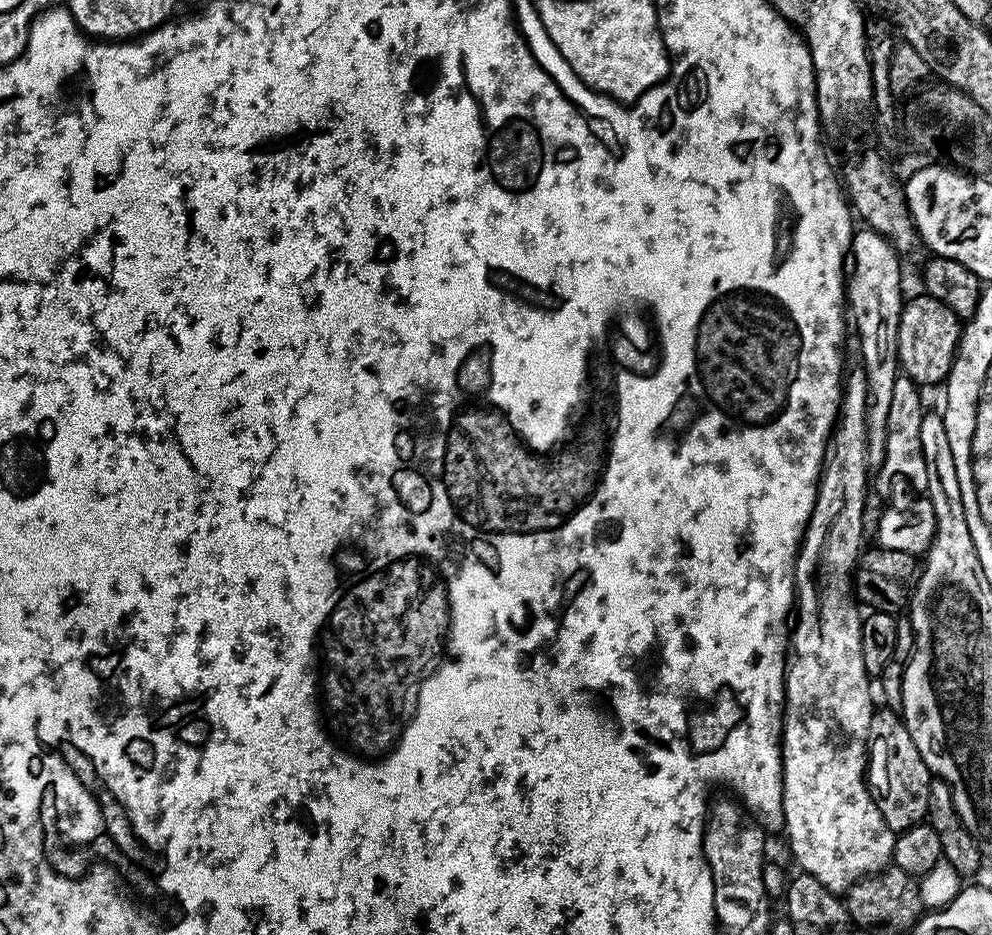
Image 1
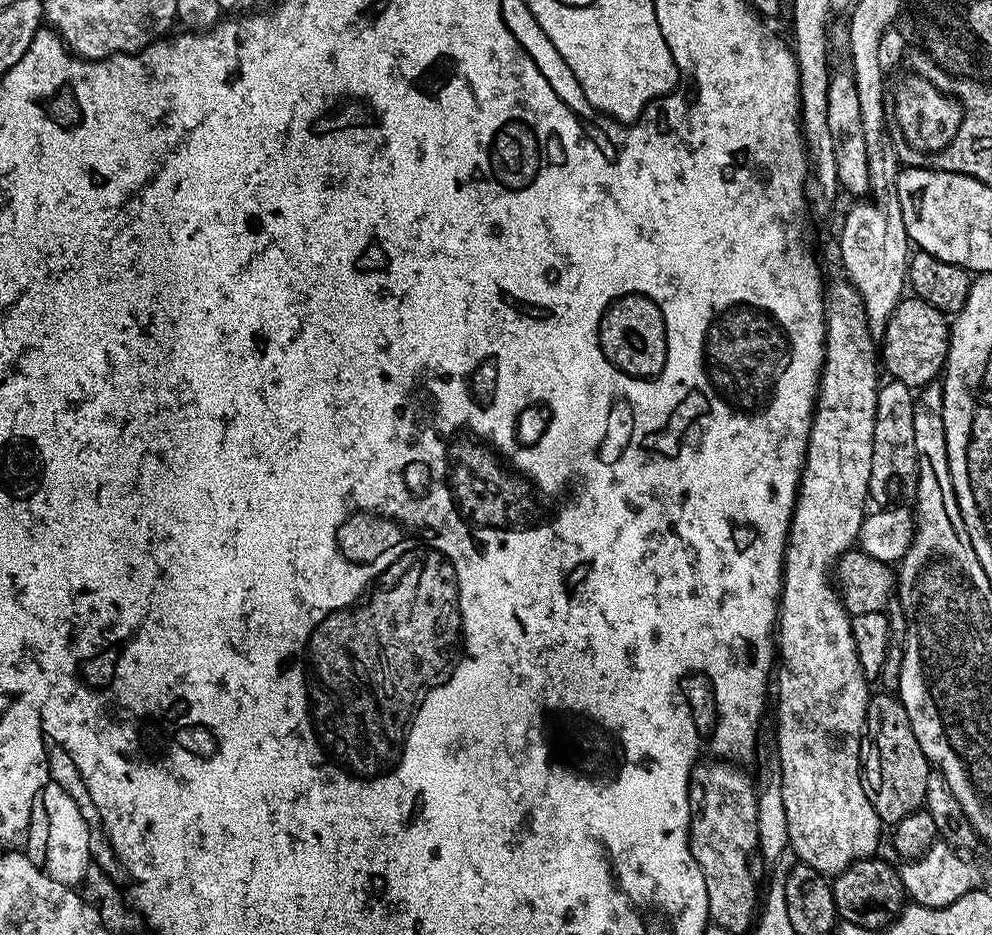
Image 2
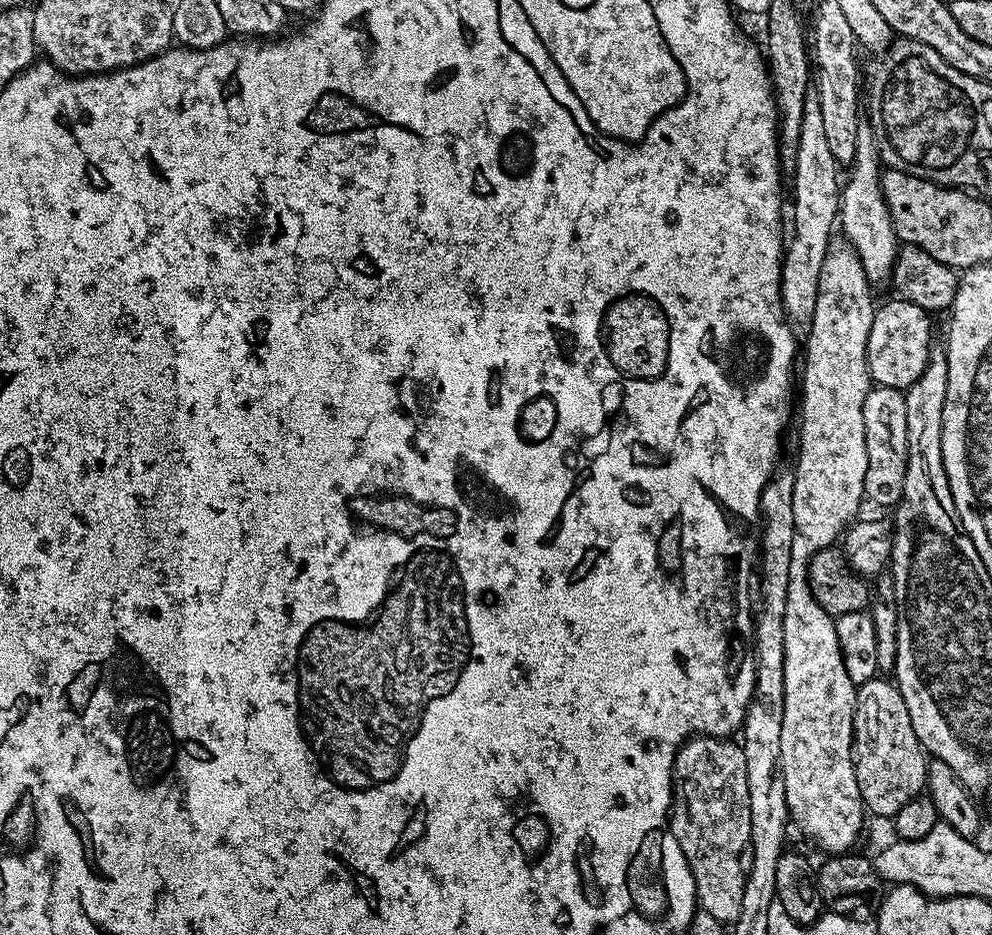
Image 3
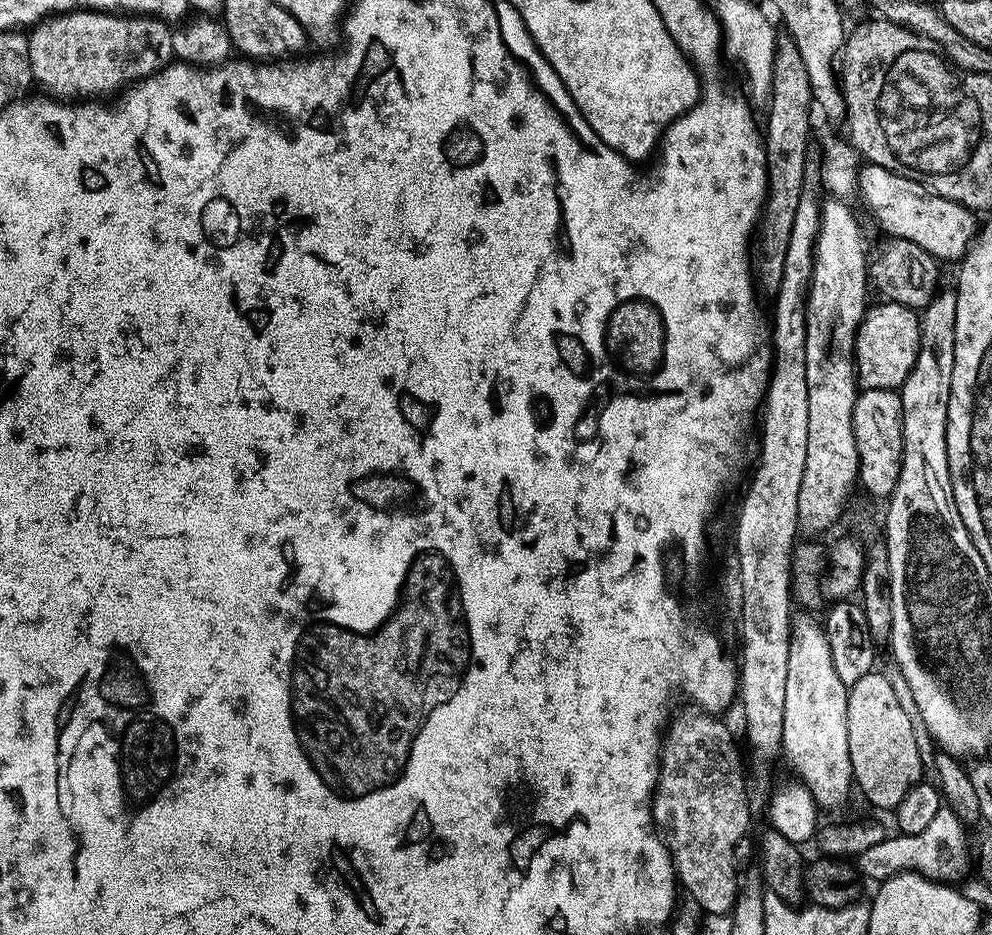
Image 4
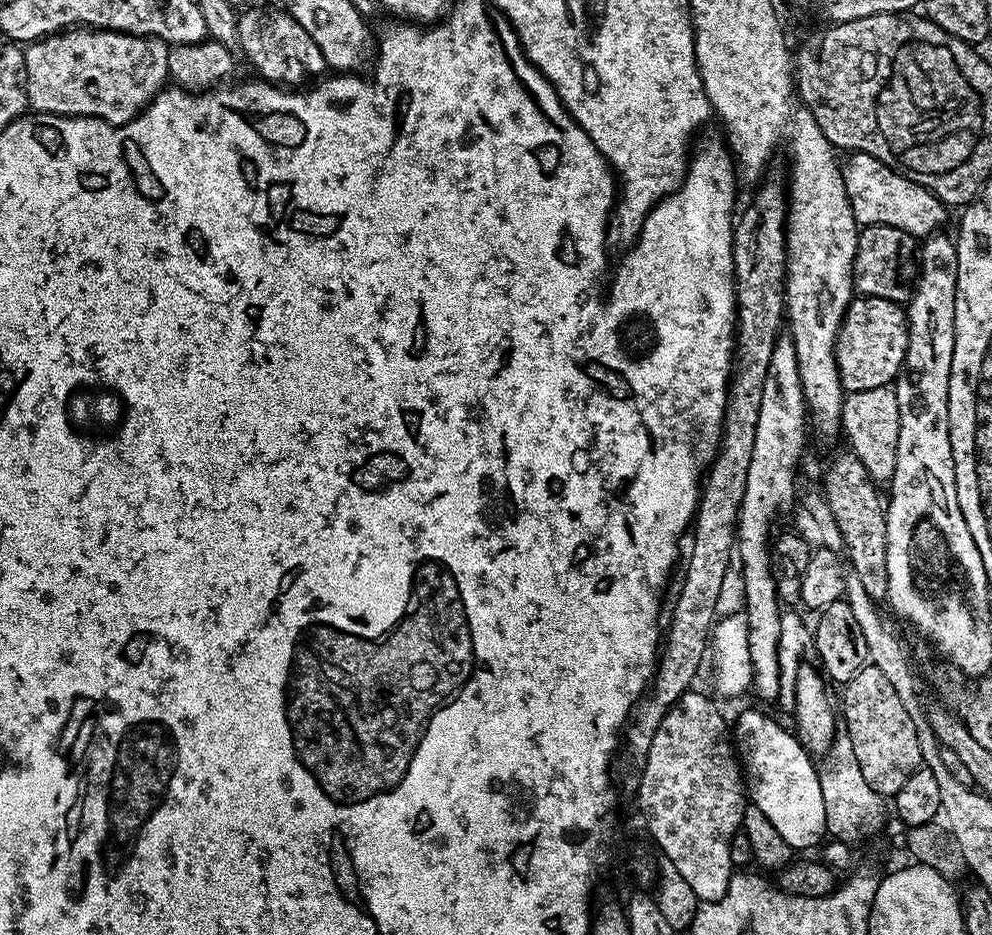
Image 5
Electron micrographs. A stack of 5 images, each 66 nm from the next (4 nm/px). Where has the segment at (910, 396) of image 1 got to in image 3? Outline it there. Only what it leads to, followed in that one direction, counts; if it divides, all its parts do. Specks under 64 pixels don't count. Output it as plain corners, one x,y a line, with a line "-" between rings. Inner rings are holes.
873,387
863,406
866,421
866,482
865,497
891,509
904,497
908,465
908,431
906,430
906,398
899,388

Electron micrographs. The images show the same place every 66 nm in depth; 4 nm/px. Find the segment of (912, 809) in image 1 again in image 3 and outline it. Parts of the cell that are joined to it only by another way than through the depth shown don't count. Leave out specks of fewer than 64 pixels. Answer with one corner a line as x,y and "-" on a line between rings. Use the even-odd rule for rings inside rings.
877,678
859,685
856,689
856,717
852,723
854,733
854,763
858,790
864,800
865,809
876,816
894,818
906,802
925,791
928,782
928,760
924,748
914,734
914,726
910,722
910,710
906,710
906,702
900,689
888,678

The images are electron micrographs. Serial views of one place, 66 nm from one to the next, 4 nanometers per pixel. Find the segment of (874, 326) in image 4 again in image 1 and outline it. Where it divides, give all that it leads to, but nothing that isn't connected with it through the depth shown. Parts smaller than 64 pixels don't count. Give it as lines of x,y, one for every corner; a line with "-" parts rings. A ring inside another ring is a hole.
919,294
907,301
902,310
898,330
898,364
903,375
910,377
916,385
943,385
947,381
952,363
956,361
956,350
960,347
962,331
961,317
933,296

